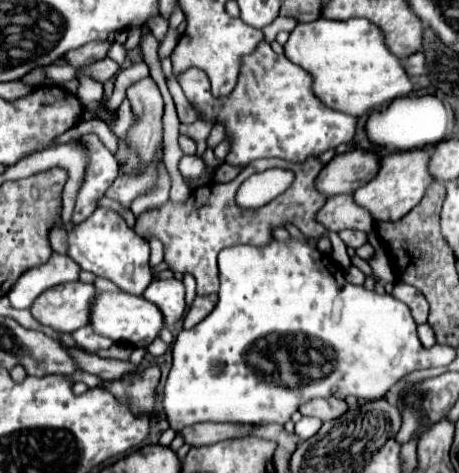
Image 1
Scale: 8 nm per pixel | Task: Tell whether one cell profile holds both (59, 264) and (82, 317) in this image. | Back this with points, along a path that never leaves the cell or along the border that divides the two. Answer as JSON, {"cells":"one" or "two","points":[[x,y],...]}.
{"cells":"two","points":[[30,310],[34,301],[44,291],[64,283],[79,280]]}

